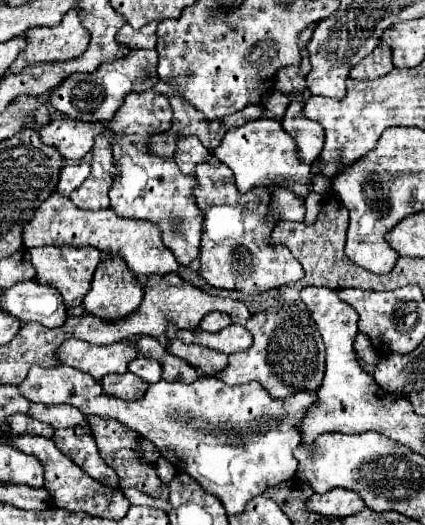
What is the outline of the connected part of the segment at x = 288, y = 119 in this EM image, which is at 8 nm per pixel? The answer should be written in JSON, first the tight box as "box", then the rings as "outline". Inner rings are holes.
{"box":[281,99,324,163],"outline":[[[292,99],[282,117],[281,125],[290,137],[294,137],[300,159],[304,163],[312,163],[324,147],[324,131],[320,123],[314,123],[304,117],[302,107],[304,101]]]}

